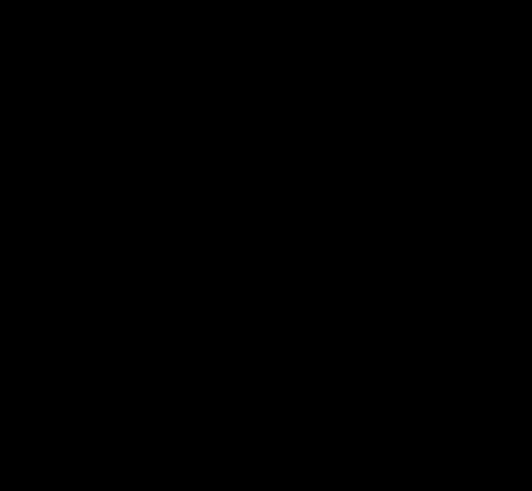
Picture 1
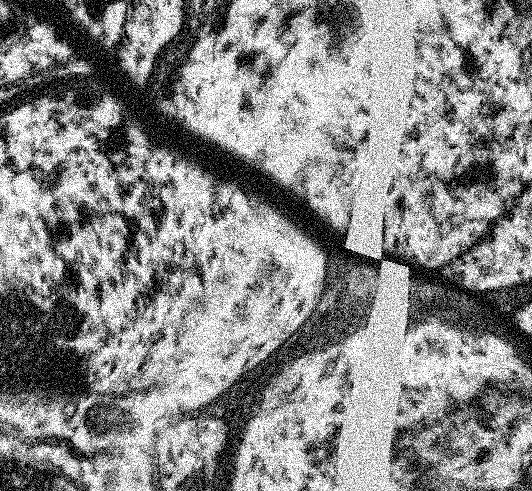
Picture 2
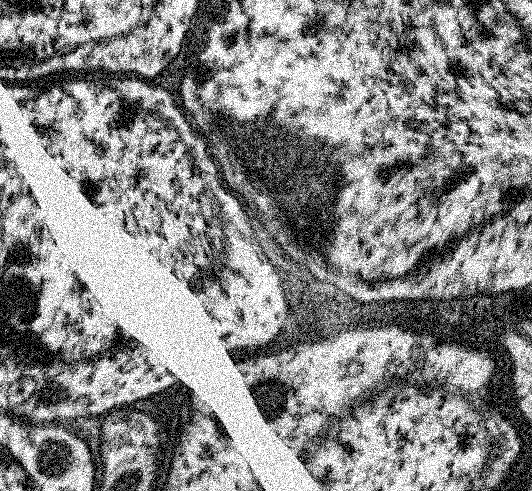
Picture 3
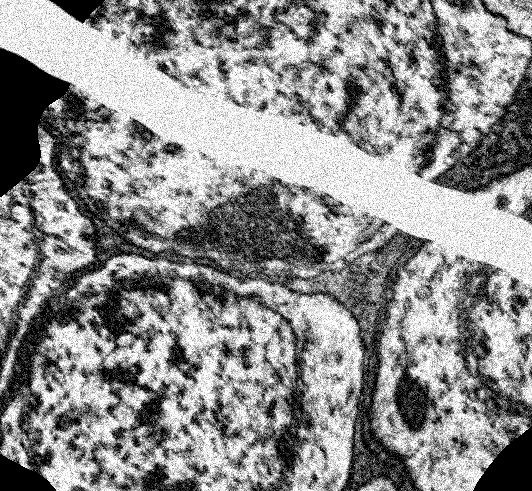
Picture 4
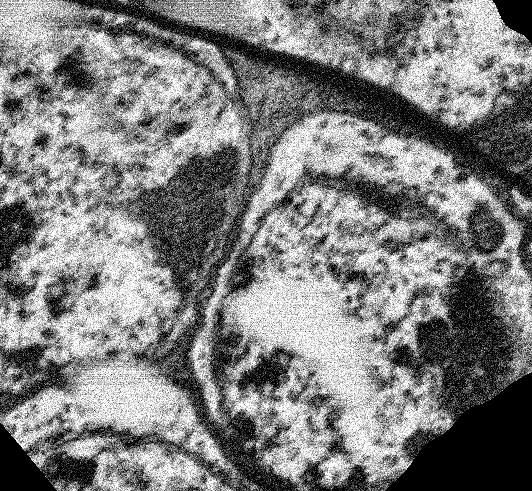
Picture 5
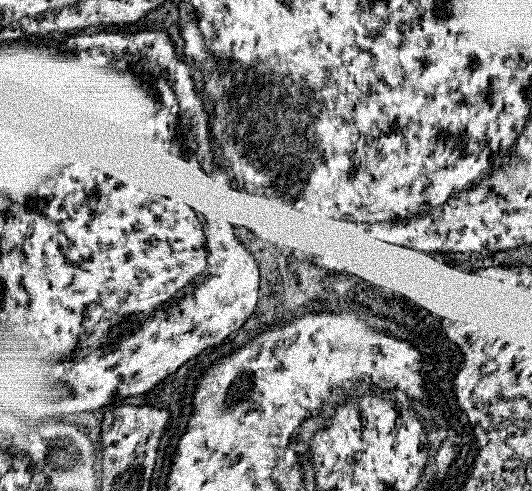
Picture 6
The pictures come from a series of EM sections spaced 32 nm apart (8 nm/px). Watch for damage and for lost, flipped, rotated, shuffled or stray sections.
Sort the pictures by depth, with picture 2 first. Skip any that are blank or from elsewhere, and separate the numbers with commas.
2, 5, 6, 4, 3

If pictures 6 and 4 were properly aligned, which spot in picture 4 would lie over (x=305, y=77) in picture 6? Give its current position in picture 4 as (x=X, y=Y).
(x=242, y=182)

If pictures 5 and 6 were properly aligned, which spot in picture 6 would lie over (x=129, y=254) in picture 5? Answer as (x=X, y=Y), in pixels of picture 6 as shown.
(x=284, y=47)

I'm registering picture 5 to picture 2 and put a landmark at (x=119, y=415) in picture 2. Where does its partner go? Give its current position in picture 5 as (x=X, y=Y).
(x=477, y=221)

